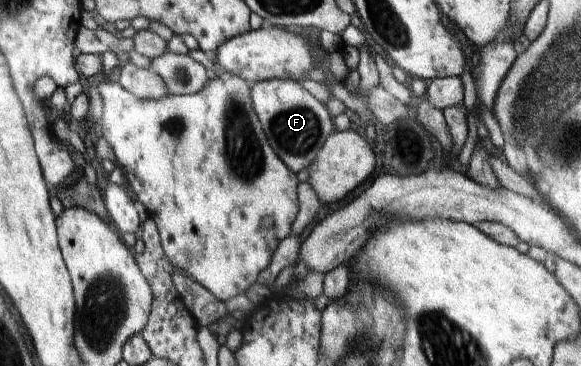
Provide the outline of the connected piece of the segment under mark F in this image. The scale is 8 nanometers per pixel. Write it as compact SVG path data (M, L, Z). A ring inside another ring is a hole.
M272 79L250 84L254 110L260 119L267 141L286 166L298 174L306 170L317 157L326 139L336 130L334 117L294 79Z

